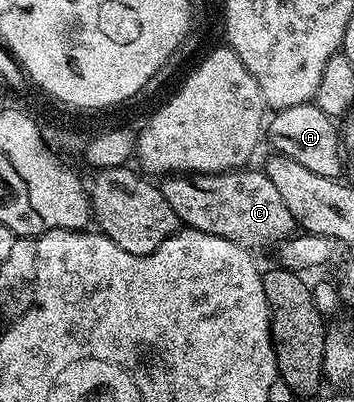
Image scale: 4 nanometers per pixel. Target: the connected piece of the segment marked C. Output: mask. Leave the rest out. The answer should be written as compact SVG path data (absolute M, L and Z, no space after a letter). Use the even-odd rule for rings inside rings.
M251 170L225 171L219 175L168 174L162 180L161 190L183 227L192 227L201 233L213 233L213 237L225 237L225 241L233 241L248 249L267 247L270 243L278 245L296 234L295 218L293 213L289 213L281 192L273 186L273 181L269 181L266 170Z

